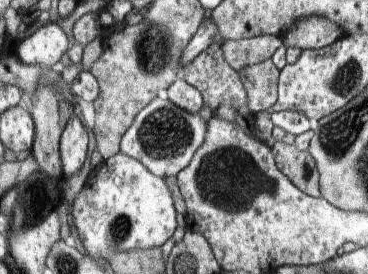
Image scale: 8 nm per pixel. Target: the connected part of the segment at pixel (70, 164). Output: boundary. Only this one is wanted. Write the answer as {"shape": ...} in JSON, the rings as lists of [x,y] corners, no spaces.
{"shape":[[[79,113],[74,114],[62,129],[60,157],[64,179],[73,177],[85,165],[89,153],[89,135]]]}

